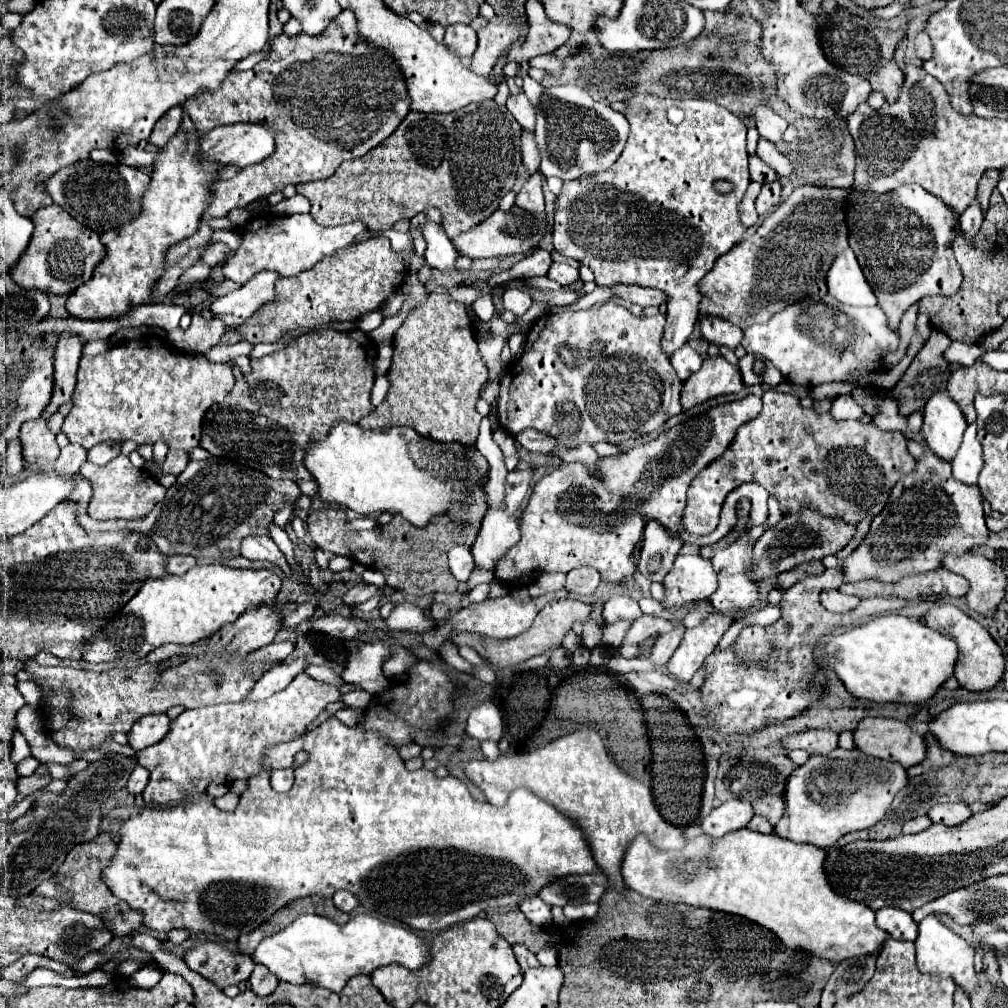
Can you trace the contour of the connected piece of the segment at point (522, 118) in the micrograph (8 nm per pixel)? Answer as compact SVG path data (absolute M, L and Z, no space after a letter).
M520 90L516 96L510 96L506 102L506 108L510 110L510 114L518 120L518 124L522 126L522 130L532 132L534 130L534 122L536 122L536 112L530 104L530 100L526 100L526 94Z

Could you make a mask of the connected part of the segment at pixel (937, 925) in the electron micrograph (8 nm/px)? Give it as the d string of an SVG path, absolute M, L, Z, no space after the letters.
M926 916L920 924L918 924L918 938L916 938L916 966L922 974L932 974L932 976L940 976L940 978L952 978L956 982L956 986L960 986L964 990L964 994L972 994L978 988L978 978L974 972L974 950L972 946L956 936L948 926L944 926L938 916Z

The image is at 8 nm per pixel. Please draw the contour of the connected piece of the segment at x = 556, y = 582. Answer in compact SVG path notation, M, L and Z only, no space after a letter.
M542 574L528 590L530 590L530 596L542 596L542 594L548 594L548 592L558 592L564 588L564 580L566 580L566 574Z

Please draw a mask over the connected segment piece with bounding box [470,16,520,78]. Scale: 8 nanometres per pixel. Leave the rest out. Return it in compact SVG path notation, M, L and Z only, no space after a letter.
M494 16L488 26L478 32L478 48L472 56L470 70L478 76L488 78L496 60L500 58L500 52L504 52L504 48L508 48L518 34L520 28L516 28L512 20L506 16Z

